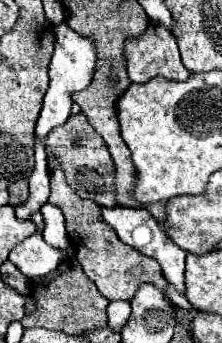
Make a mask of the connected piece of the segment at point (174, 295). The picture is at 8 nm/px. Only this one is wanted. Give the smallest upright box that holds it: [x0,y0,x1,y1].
[167,284,194,311]

